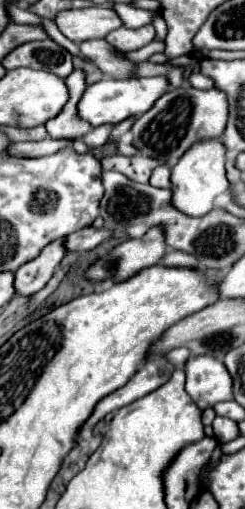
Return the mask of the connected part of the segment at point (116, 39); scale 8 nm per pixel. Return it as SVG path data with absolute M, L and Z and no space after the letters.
M152 24L143 26L139 29L115 29L111 31L105 39L109 45L113 45L119 51L133 51L133 49L141 49L147 43L154 40L155 29Z

